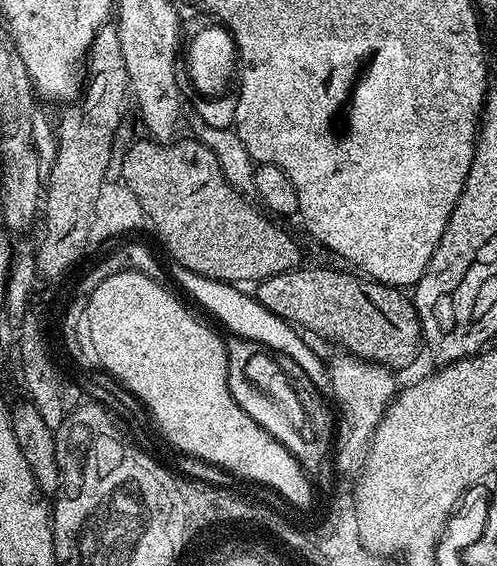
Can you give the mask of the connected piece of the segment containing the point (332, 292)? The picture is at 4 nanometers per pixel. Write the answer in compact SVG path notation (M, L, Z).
M316 266L313 270L297 268L287 270L278 276L270 276L255 283L254 295L258 301L269 309L276 317L280 317L292 327L301 331L309 330L320 338L333 338L341 342L343 349L355 358L364 358L368 362L376 362L400 372L403 366L408 366L416 358L416 353L422 350L422 335L420 333L420 317L416 311L415 301L408 298L403 289L386 286L382 282L374 282L359 273L347 274L344 270L327 270L324 266Z

